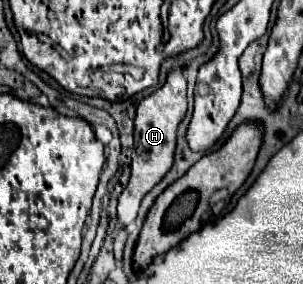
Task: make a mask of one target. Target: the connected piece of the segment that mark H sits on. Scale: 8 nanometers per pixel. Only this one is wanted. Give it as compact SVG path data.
M172 70L162 88L148 94L136 110L134 118L134 156L132 156L132 176L128 186L118 198L118 222L126 228L136 220L140 200L166 176L174 162L176 148L176 128L186 114L186 78L182 70Z

